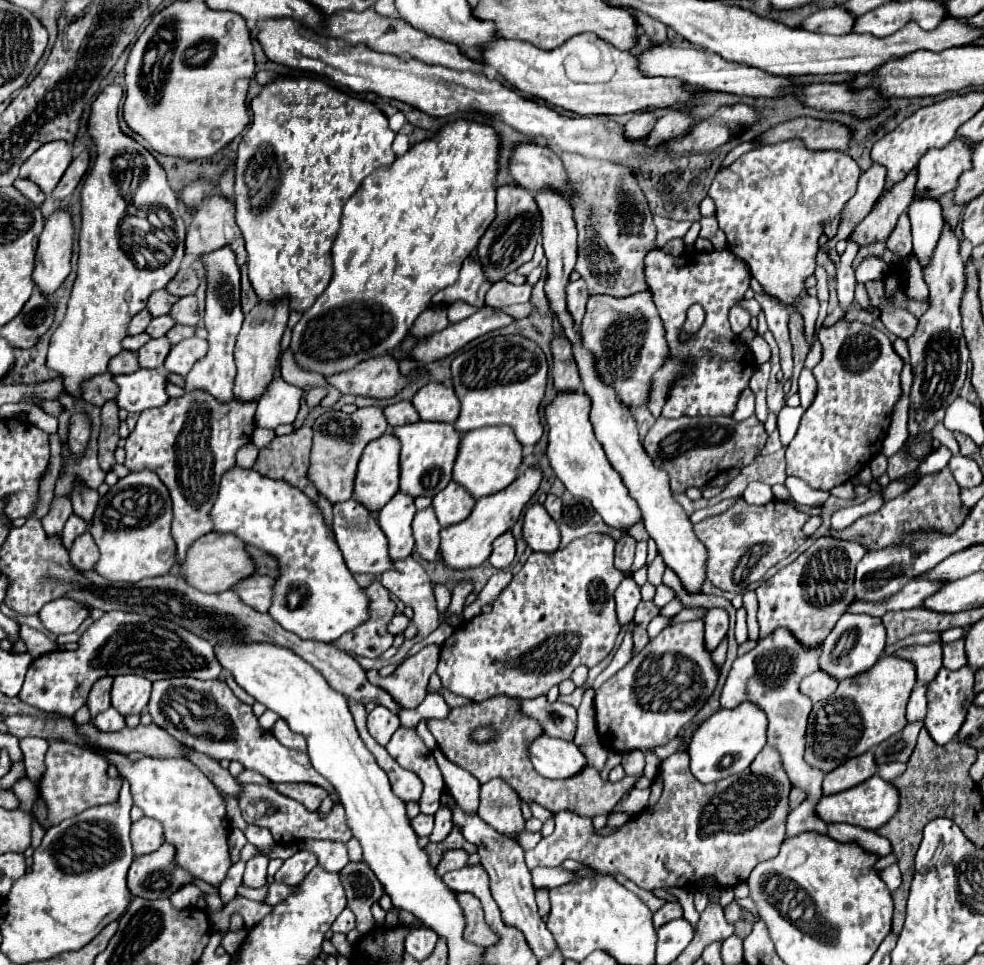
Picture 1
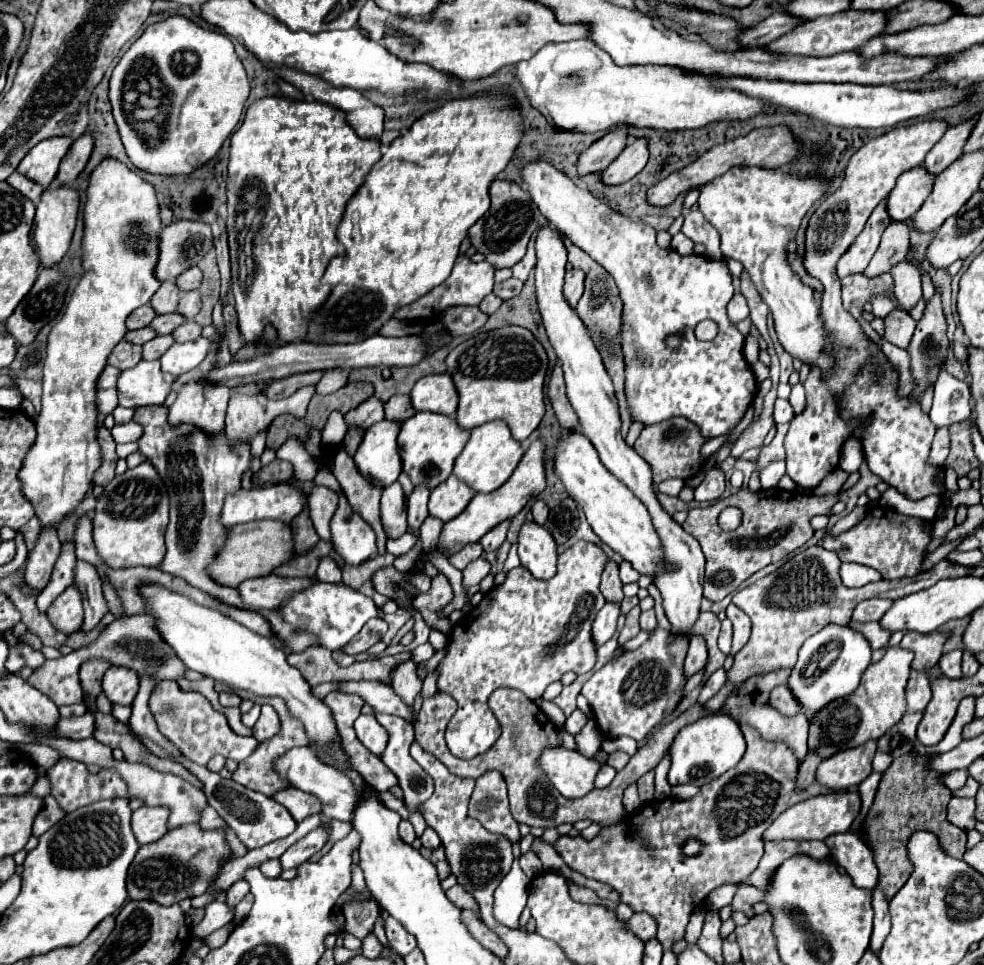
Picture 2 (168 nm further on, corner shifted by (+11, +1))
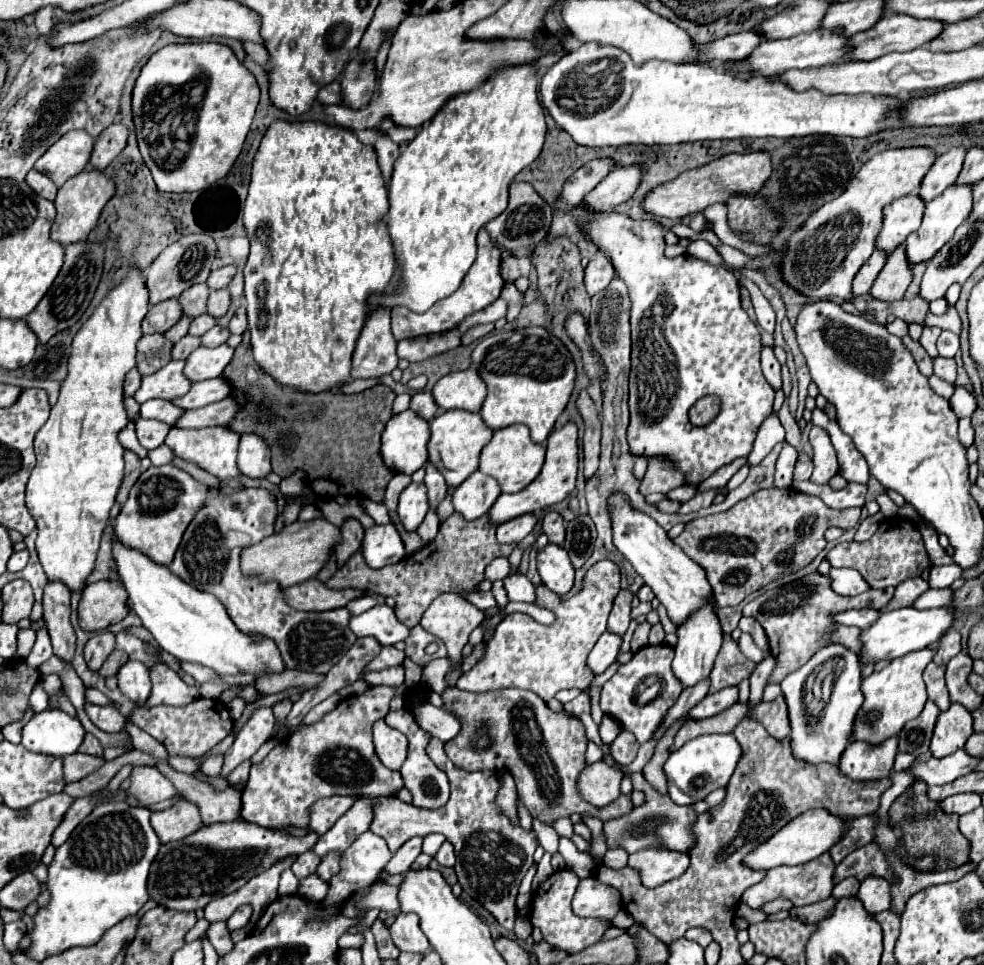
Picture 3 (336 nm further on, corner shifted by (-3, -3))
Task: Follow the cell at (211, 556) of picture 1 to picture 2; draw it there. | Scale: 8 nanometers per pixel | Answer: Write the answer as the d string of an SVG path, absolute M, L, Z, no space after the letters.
M280 521L242 523L228 529L228 541L208 571L220 585L238 587L246 579L270 575L276 567L284 565L284 561L288 561L292 553L294 553L292 525L280 525Z

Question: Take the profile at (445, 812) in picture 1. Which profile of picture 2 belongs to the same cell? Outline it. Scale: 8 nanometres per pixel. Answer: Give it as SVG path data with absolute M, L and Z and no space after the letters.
M430 827L424 831L424 835L420 837L420 841L422 841L422 847L426 847L426 849L438 849L440 847L440 837Z

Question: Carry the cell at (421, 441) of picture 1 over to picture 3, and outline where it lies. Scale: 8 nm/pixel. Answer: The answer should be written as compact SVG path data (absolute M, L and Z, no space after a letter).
M444 411L430 421L430 439L428 439L428 461L444 475L448 487L458 487L478 469L478 455L482 447L492 439L492 429L482 425L478 413L466 411Z

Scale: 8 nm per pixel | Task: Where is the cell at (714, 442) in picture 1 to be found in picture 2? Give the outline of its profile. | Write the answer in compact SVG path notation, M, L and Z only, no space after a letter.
M672 417L668 421L644 427L640 437L634 443L634 451L640 457L644 457L644 461L650 465L654 485L658 485L660 481L668 477L680 477L680 479L694 477L702 469L702 463L704 463L704 459L700 457L700 447L704 443L706 439L700 435L700 429L696 425L692 425L684 417Z

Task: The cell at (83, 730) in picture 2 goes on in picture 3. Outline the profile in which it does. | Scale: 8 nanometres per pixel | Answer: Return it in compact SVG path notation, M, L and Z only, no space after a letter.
M46 709L46 711L36 714L23 726L21 744L34 753L48 755L52 749L54 757L64 757L64 755L76 753L78 747L82 745L84 737L86 737L86 731L76 717L70 717L68 713L58 711L58 709Z

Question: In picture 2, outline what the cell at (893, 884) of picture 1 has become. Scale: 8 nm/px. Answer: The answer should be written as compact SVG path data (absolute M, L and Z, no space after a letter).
M838 833L824 841L838 865L846 869L854 885L860 889L874 889L878 883L878 867L870 847L854 833Z

